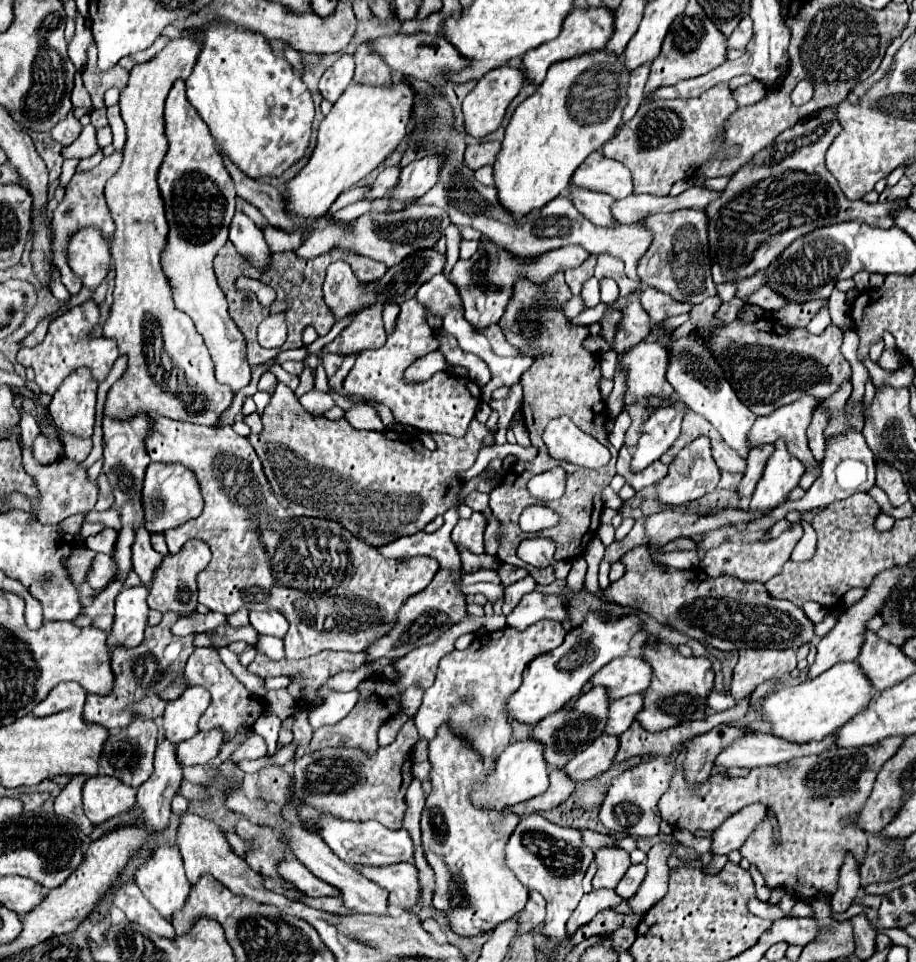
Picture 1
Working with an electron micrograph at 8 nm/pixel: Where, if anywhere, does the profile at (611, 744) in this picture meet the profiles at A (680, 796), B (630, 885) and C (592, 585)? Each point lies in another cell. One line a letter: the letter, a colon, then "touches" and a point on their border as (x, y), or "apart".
A: apart
B: apart
C: apart

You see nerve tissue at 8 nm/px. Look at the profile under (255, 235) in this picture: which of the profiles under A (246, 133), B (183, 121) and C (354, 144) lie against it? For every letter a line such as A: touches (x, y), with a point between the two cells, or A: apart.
A: apart
B: touches (228, 225)
C: apart

